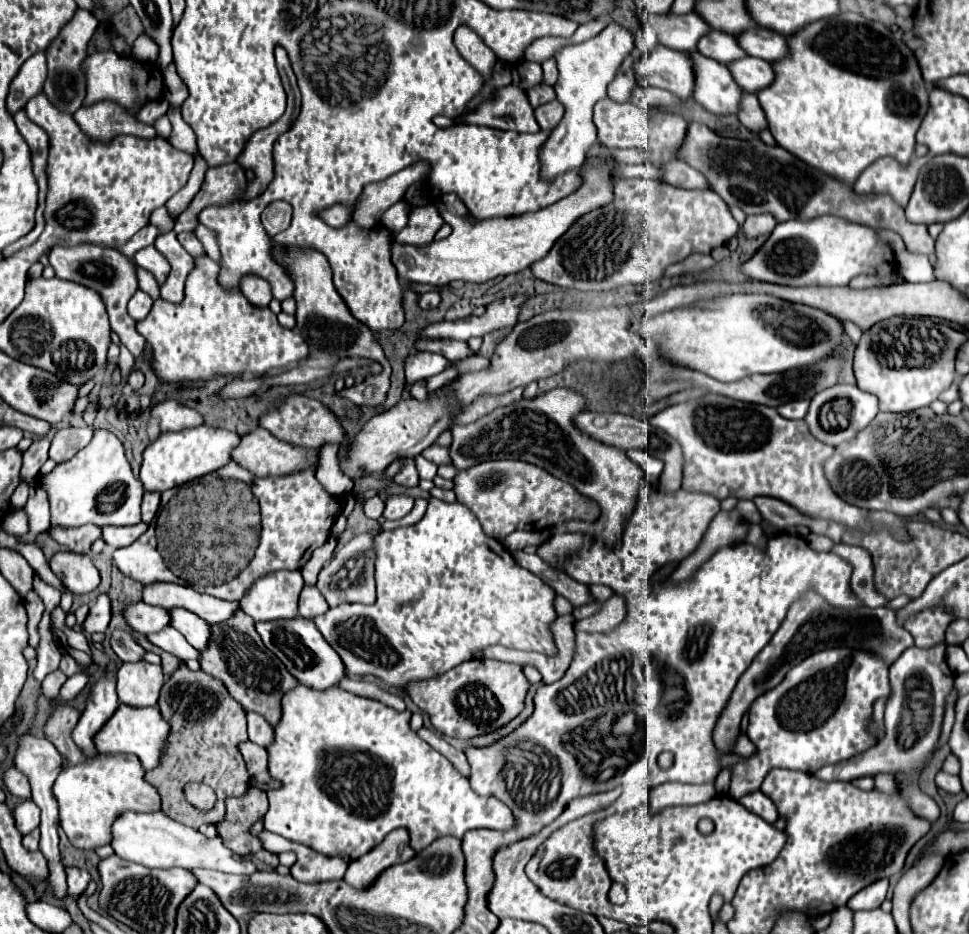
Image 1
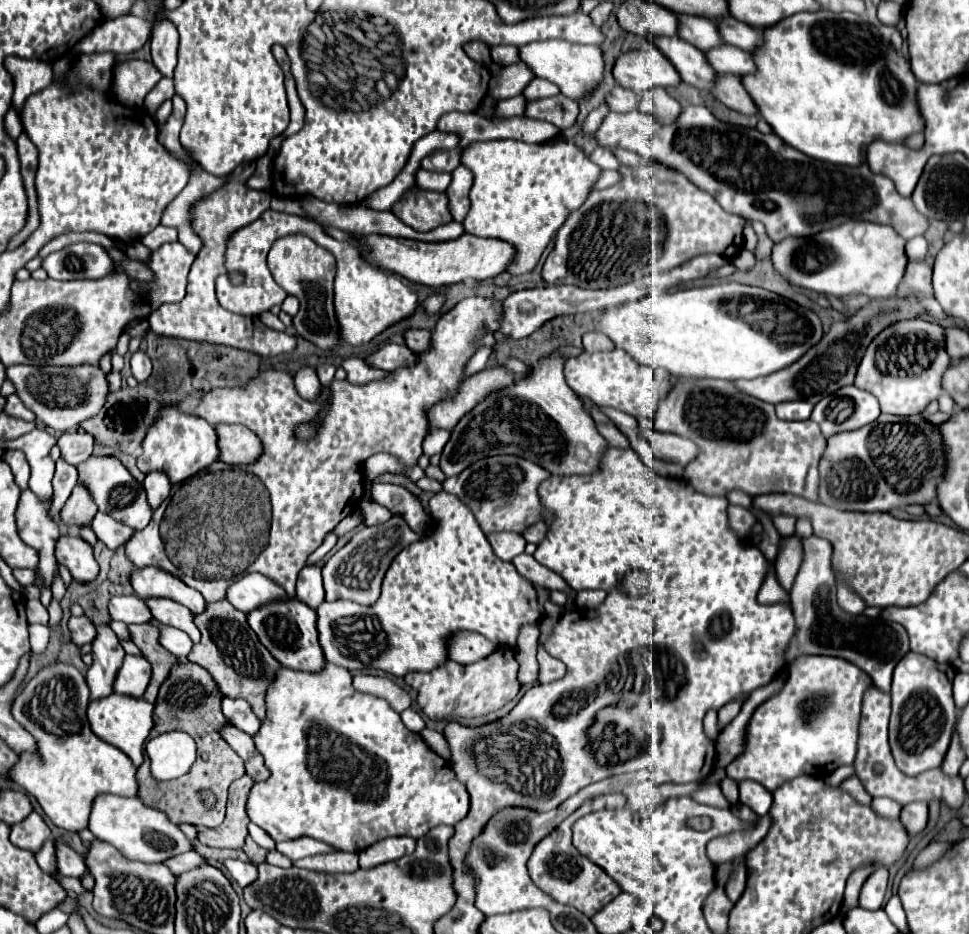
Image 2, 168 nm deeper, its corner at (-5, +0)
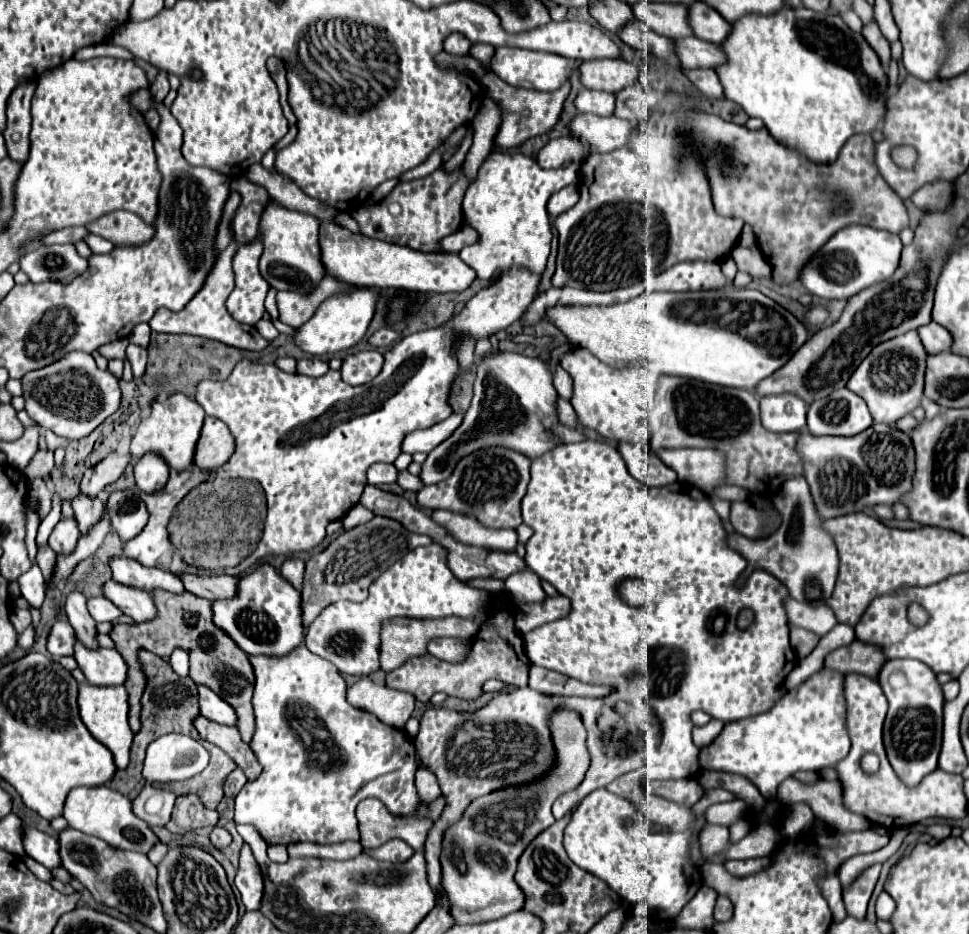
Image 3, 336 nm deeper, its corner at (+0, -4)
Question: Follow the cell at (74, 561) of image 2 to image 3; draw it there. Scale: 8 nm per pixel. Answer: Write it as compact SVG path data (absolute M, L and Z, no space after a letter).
M62 518L56 524L56 528L52 530L48 544L58 556L70 556L76 550L78 538L80 538L80 532L78 532L76 520L74 518Z

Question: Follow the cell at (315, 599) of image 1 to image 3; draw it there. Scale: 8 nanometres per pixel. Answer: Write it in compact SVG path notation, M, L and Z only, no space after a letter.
M286 560L284 566L280 568L280 574L282 574L296 590L302 590L304 572L306 572L306 566L304 566L302 560Z

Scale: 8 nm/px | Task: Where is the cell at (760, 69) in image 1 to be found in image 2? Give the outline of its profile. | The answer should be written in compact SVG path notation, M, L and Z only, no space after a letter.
M723 44L723 48L713 48L711 52L705 52L705 54L707 54L707 60L711 62L711 66L715 68L715 72L719 72L719 74L731 72L731 74L743 76L743 74L755 72L751 54L743 52L741 48Z

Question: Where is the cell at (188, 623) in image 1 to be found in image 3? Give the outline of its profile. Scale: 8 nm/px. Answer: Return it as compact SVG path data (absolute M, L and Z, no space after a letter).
M110 580L104 586L104 596L108 600L112 600L118 608L122 608L122 612L126 616L134 618L136 622L150 622L150 620L154 620L158 616L154 598L146 590L122 586L122 584Z

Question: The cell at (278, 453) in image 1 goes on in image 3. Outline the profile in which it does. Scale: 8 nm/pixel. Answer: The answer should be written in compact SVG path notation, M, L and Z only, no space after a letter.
M206 416L202 436L198 440L198 452L196 452L196 466L204 470L218 468L230 460L234 454L234 436L230 434L228 426L212 416Z

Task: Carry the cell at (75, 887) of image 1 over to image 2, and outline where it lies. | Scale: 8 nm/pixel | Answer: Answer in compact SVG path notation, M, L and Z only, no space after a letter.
M55 840L55 858L57 858L57 870L63 876L73 876L73 878L81 878L83 874L87 874L87 866L83 862L83 858L69 848L67 844Z

